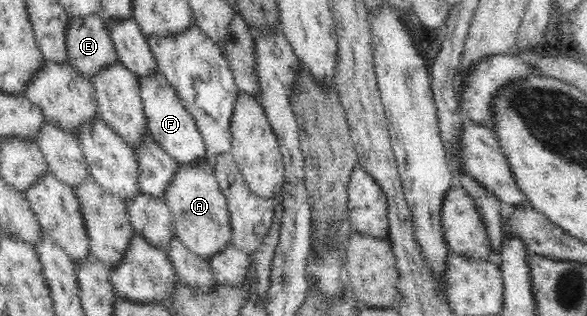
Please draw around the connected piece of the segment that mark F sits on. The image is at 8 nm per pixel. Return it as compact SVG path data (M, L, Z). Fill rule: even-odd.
M159 71L139 79L140 93L144 102L144 111L147 119L148 133L152 139L179 164L196 164L196 162L211 161L207 154L204 138L192 114L184 107L182 100L172 89L172 86Z

